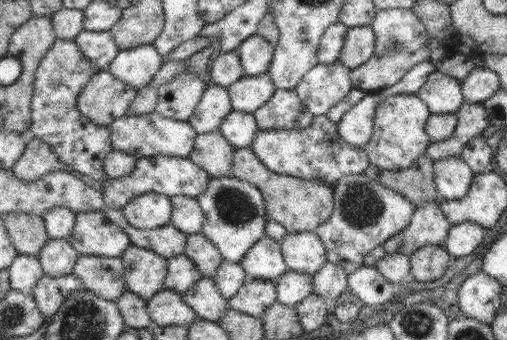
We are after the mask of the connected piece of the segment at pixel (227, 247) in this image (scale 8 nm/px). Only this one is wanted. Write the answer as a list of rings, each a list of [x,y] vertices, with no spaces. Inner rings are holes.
[[[235,176],[213,177],[206,192],[197,197],[206,213],[202,233],[219,247],[225,260],[240,263],[251,247],[266,236],[269,214],[266,198],[258,186]]]

